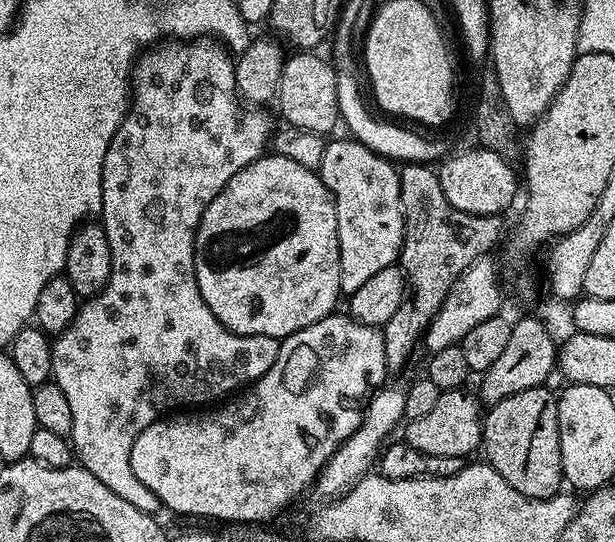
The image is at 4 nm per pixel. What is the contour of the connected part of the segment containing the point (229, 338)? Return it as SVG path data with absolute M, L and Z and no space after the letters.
M173 39L142 52L141 56L137 58L131 74L131 104L125 113L123 123L119 123L119 131L115 131L115 135L111 139L111 147L107 147L107 155L103 159L103 203L99 220L107 231L107 243L111 243L111 275L107 279L107 287L103 287L100 295L88 298L78 308L71 324L62 333L56 334L52 338L52 380L56 381L57 386L63 390L63 395L67 395L67 403L71 407L69 437L76 460L82 469L91 471L91 475L95 475L95 479L99 479L99 483L103 483L103 487L111 487L111 491L115 491L115 495L127 499L127 503L139 507L139 511L144 513L156 514L159 502L150 489L143 487L143 483L139 483L139 479L135 479L135 471L131 471L131 447L138 435L152 421L170 411L177 411L182 407L205 407L242 387L252 385L269 370L271 363L275 363L281 346L278 338L263 335L239 335L223 323L219 323L219 319L215 319L211 307L207 307L207 303L203 303L203 299L199 295L199 283L195 279L193 248L197 228L203 219L203 211L207 211L211 199L215 199L215 195L219 195L219 191L223 191L223 187L227 187L231 175L243 171L243 167L247 167L255 159L266 156L275 132L275 124L273 125L272 119L260 108L250 108L248 110L250 113L245 113L241 117L243 105L237 96L235 87L234 64L235 61L230 50L213 39Z

